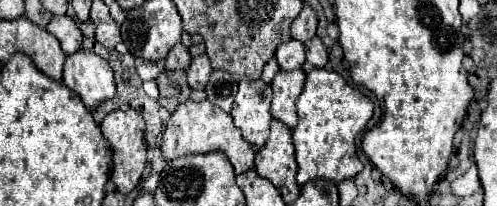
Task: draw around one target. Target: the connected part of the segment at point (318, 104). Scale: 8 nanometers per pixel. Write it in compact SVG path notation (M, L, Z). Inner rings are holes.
M314 68L306 76L304 92L296 100L296 108L300 122L294 128L292 138L298 162L298 184L304 186L314 178L340 182L359 174L363 164L356 154L356 140L364 134L366 124L374 114L372 102L360 90L348 86L338 72Z

